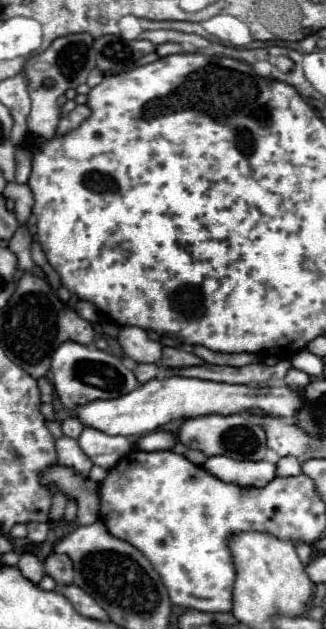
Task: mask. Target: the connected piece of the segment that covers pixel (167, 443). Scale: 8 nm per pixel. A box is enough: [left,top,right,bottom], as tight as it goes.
[136,431,176,451]

